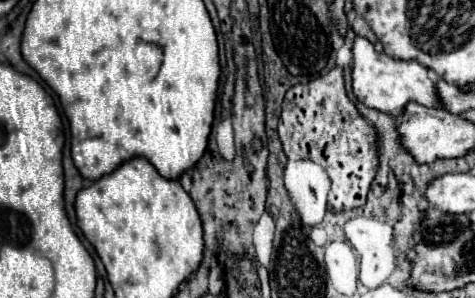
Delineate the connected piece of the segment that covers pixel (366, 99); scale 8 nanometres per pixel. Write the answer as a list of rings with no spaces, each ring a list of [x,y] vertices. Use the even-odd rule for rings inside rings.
[[[356,37],[354,45],[352,45],[352,91],[358,97],[358,101],[362,101],[368,107],[374,107],[382,113],[388,113],[392,117],[402,115],[402,107],[410,101],[416,101],[424,107],[436,107],[438,103],[438,95],[434,91],[434,83],[428,75],[428,69],[422,67],[420,63],[414,61],[398,61],[388,57],[386,53],[376,53],[374,45],[364,39],[364,37]]]

